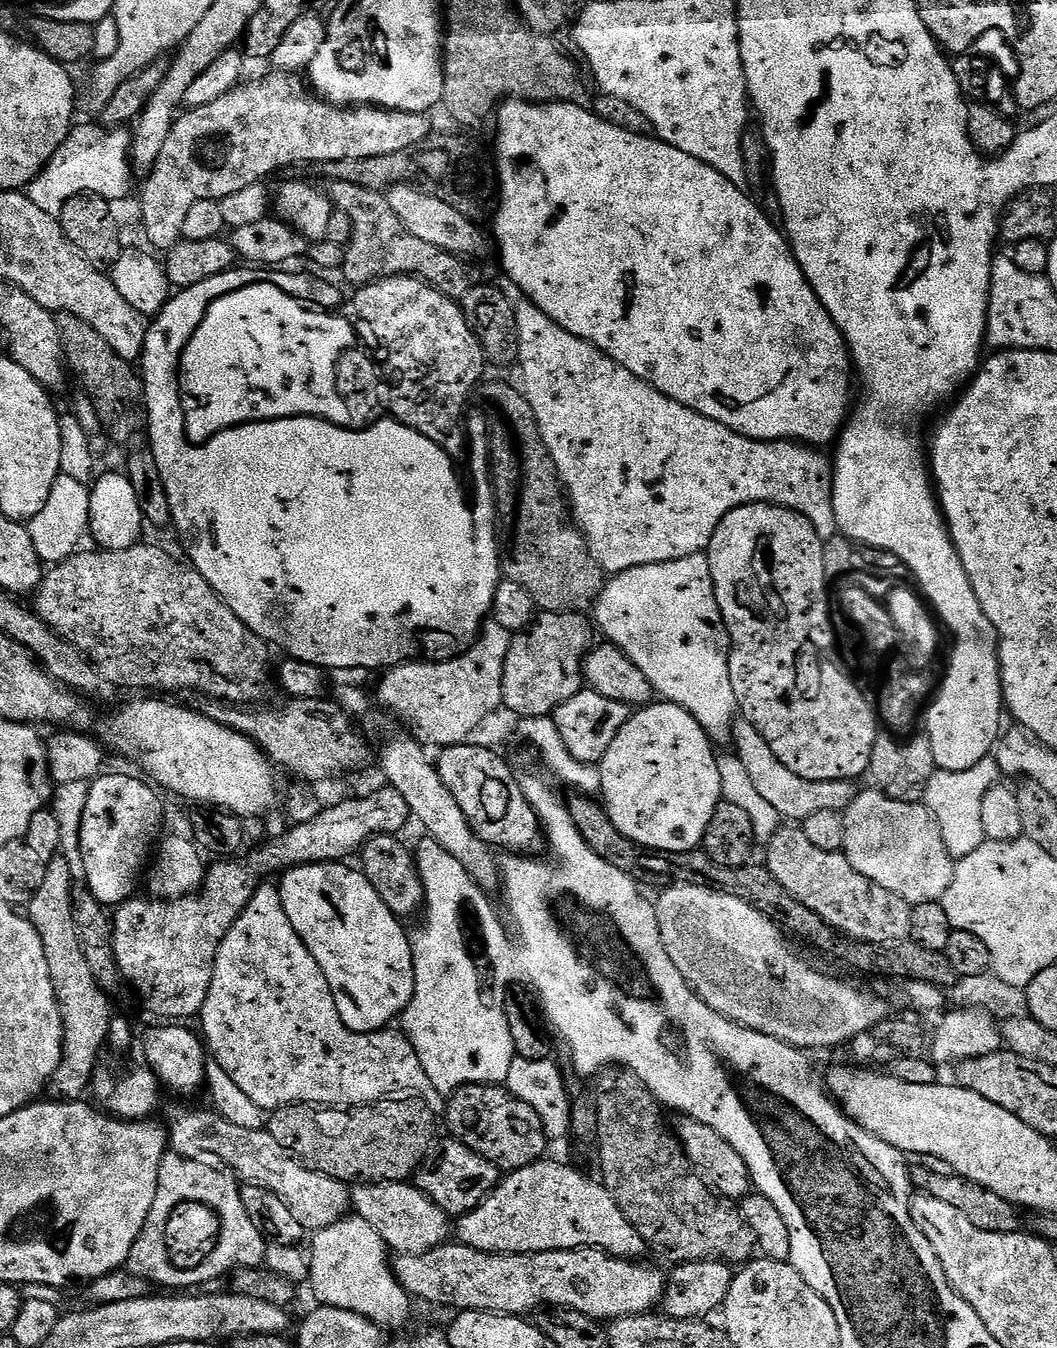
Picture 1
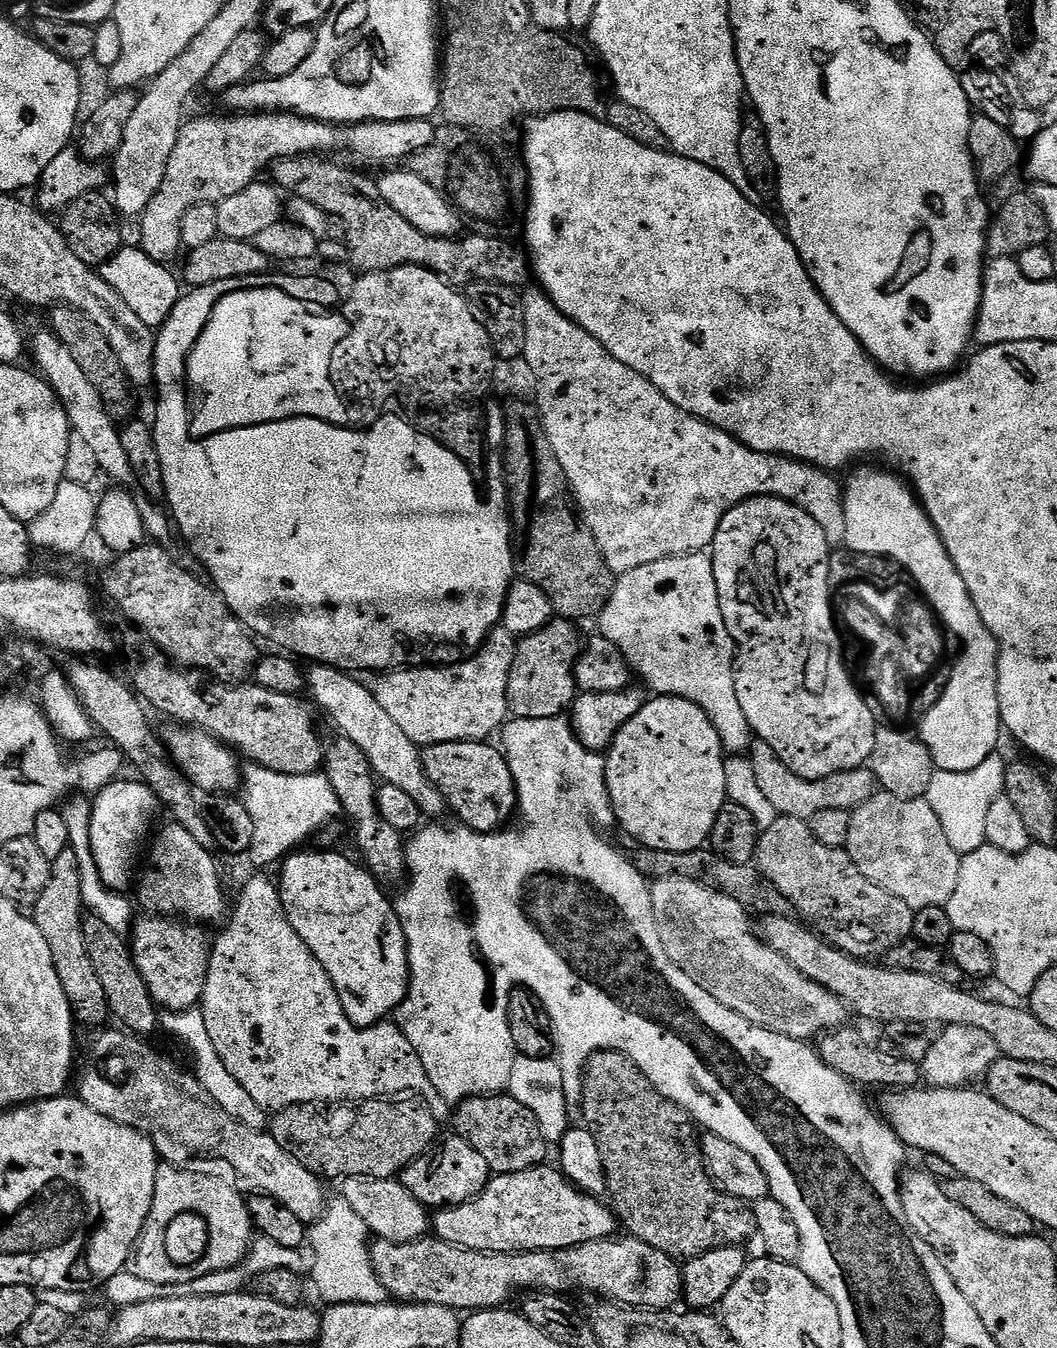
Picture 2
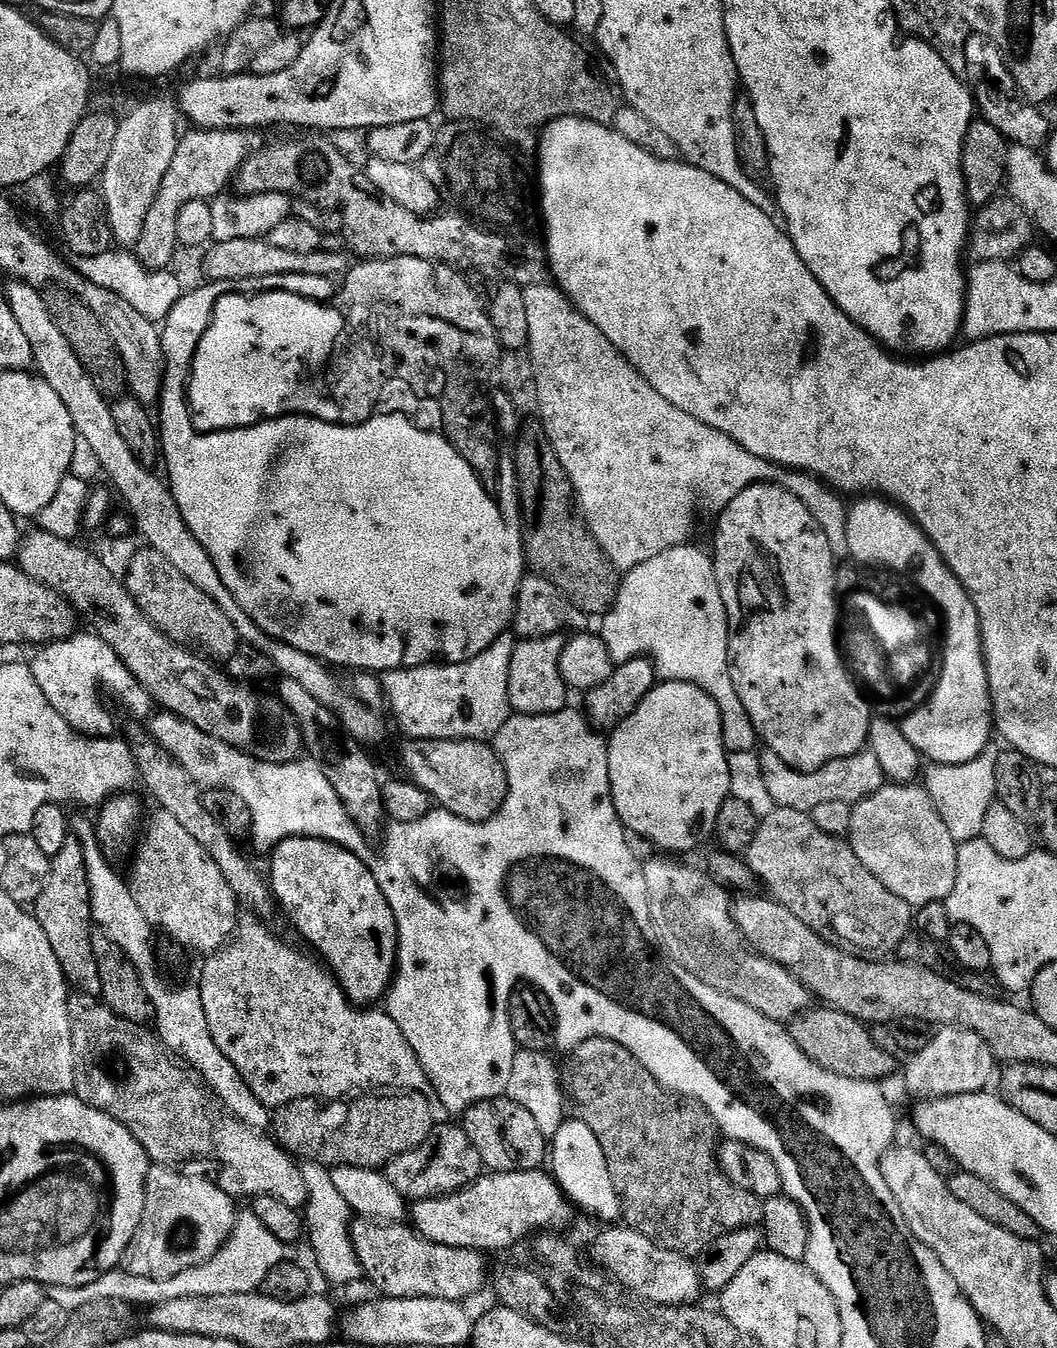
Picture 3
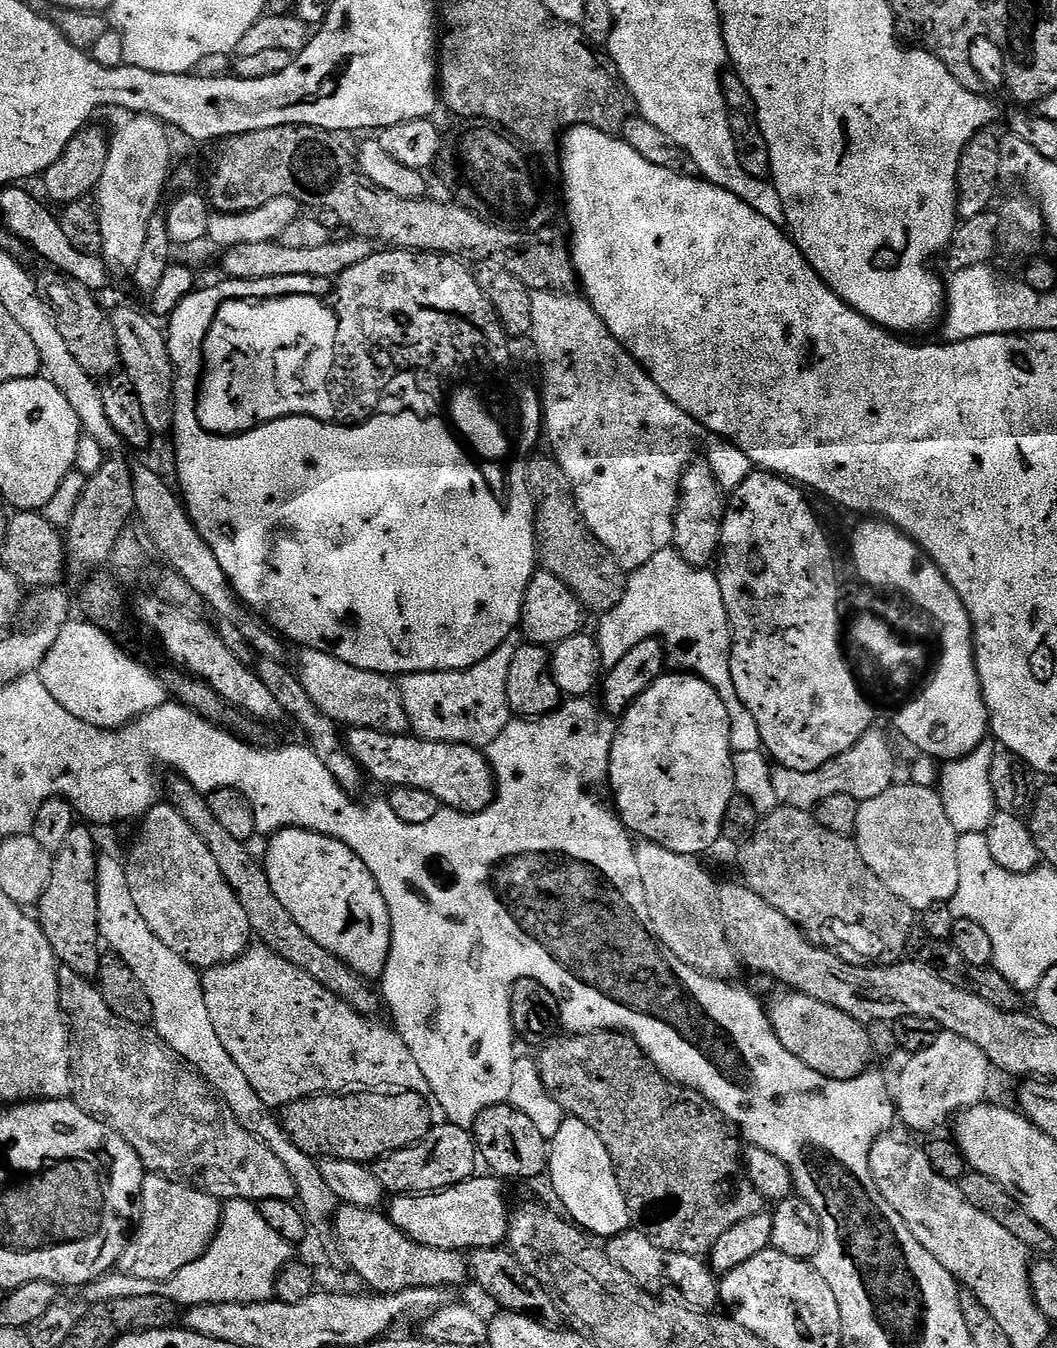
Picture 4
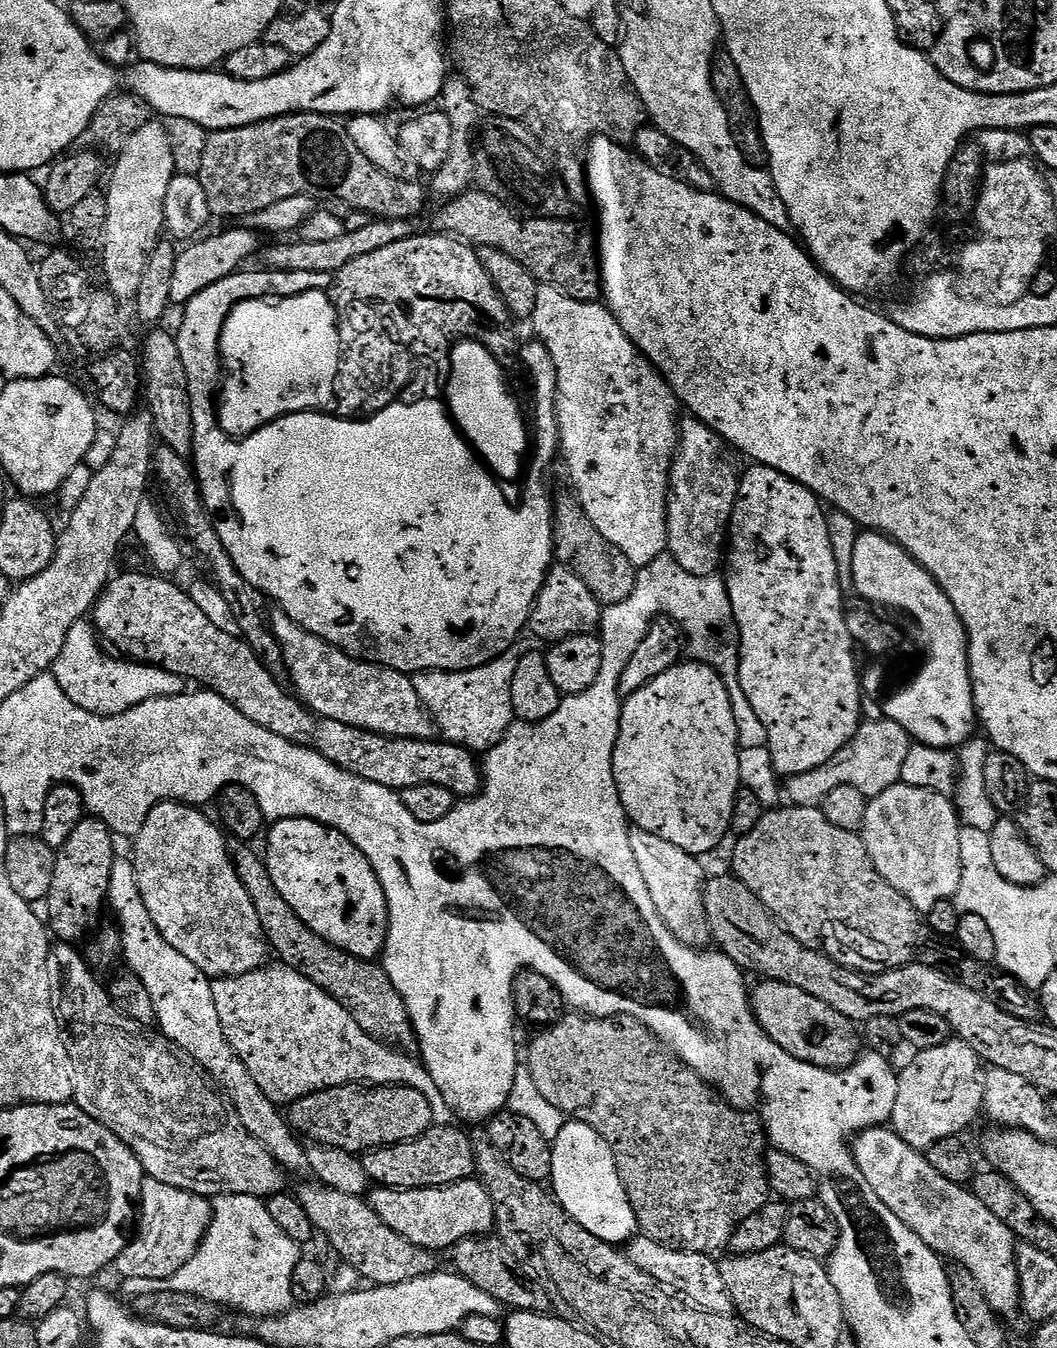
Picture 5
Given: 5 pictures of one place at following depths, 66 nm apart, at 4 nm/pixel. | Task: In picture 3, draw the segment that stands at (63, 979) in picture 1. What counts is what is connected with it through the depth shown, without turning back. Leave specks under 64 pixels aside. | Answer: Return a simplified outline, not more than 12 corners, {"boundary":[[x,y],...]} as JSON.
{"boundary":[[81,842],[50,859],[34,915],[75,991],[99,997]]}

